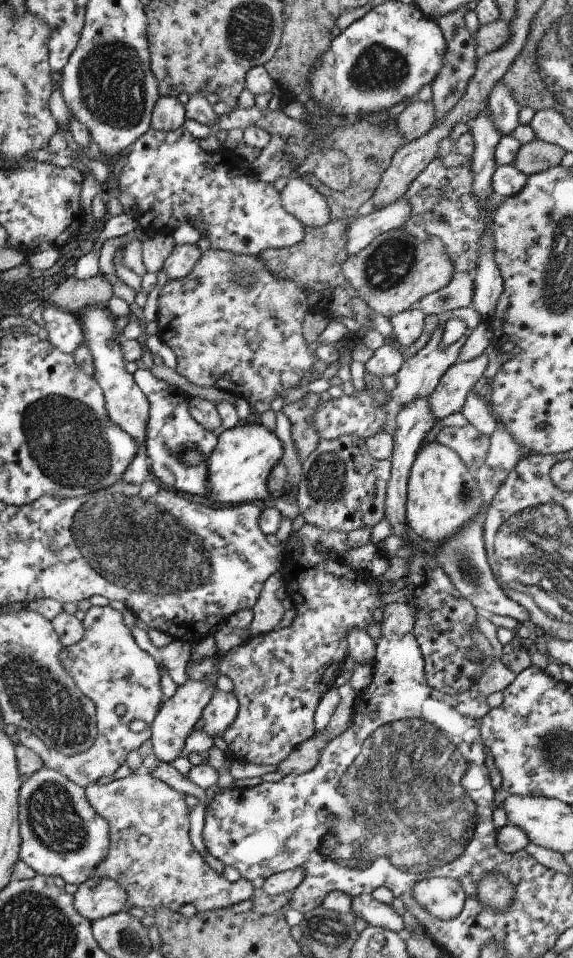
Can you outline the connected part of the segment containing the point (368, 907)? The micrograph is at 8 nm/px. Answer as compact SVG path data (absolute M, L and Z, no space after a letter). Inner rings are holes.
M361 893L350 898L350 910L372 927L400 933L404 930L404 922L391 908L371 897L370 893Z

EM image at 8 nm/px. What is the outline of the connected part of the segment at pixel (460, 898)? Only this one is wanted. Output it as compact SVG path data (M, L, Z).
M427 876L415 881L410 888L416 903L432 917L448 921L463 908L466 894L457 879Z

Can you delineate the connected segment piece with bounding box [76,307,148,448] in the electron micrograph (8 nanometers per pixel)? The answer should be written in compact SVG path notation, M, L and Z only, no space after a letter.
M85 307L77 312L76 317L84 334L84 342L90 350L94 364L94 379L97 381L105 403L105 412L111 423L116 424L130 439L138 446L143 448L146 422L148 417L148 402L145 395L135 384L132 375L125 370L121 351L120 341L121 331L114 326L114 318L108 310L100 307Z

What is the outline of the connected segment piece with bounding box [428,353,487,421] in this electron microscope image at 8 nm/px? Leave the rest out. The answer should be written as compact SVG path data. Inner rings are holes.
M481 353L468 361L456 361L445 370L428 396L428 407L435 421L460 412L468 392L481 378L486 366L487 355Z

